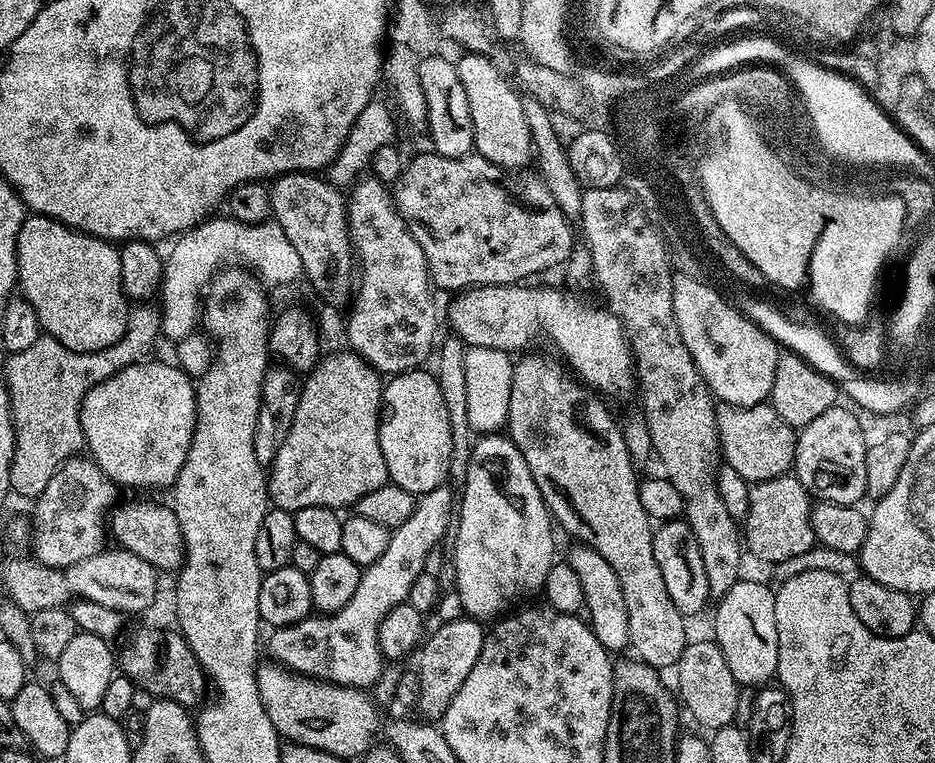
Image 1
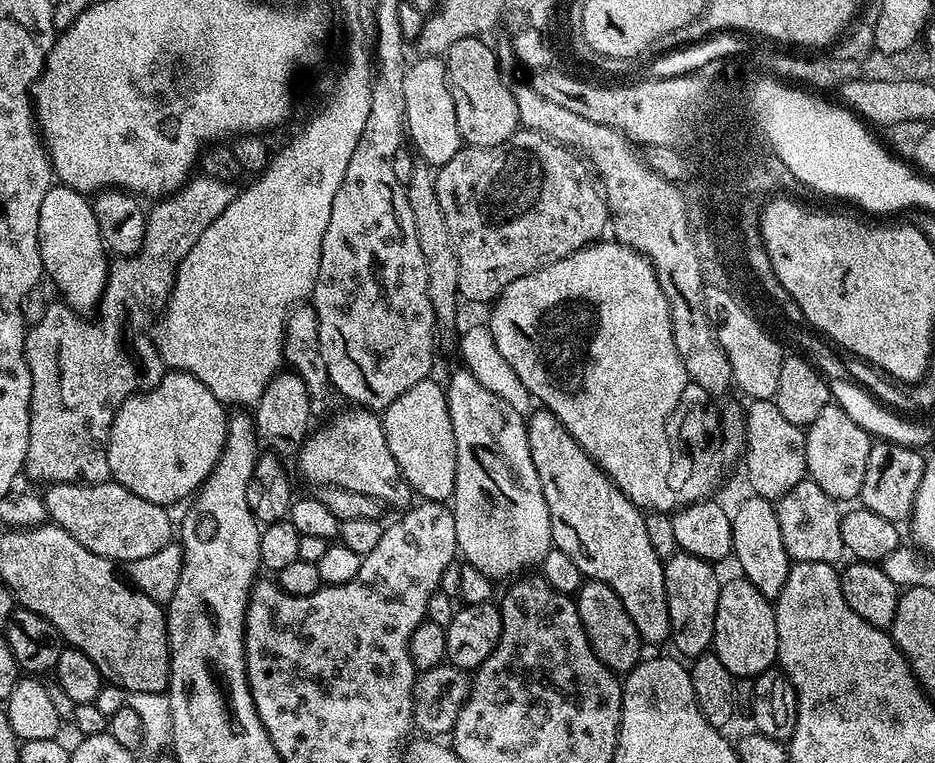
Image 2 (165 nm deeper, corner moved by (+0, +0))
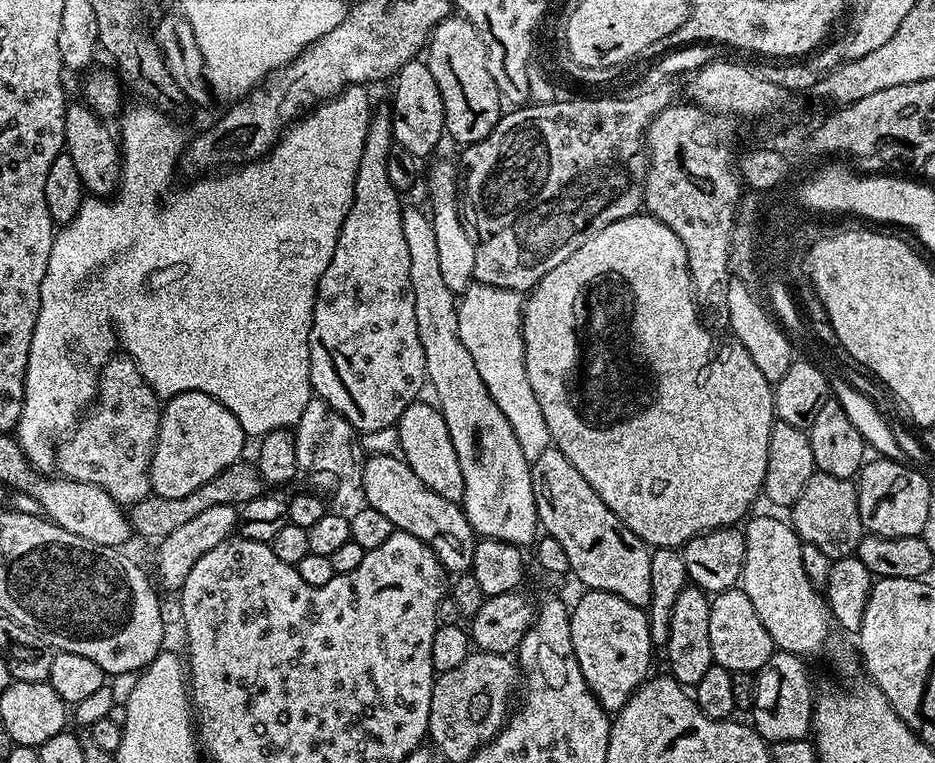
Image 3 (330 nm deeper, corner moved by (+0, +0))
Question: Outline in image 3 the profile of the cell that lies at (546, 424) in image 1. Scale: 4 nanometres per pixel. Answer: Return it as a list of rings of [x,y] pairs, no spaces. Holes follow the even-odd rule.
[[[555,446],[542,450],[542,454],[538,454],[538,458],[531,461],[531,466],[536,519],[539,527],[547,535],[558,538],[558,543],[566,549],[566,558],[570,558],[571,575],[576,575],[585,584],[583,586],[585,589],[618,594],[618,598],[626,598],[626,602],[647,609],[651,601],[652,556],[648,545],[642,542],[642,538],[638,538],[638,534],[634,534],[634,530],[624,526],[614,514],[614,510],[610,510],[606,502],[598,498],[598,494],[594,494],[594,486],[590,486],[590,482],[586,482],[586,478],[582,478],[582,474],[578,474],[574,466],[570,466],[570,458],[566,458],[562,450],[558,450]]]

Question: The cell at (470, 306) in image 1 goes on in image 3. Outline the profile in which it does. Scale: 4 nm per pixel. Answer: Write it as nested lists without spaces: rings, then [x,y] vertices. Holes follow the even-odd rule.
[[[647,214],[627,216],[618,222],[610,222],[610,226],[606,226],[606,230],[598,230],[598,234],[594,234],[594,238],[586,238],[586,242],[582,242],[582,246],[578,246],[578,250],[574,250],[574,254],[570,254],[570,258],[566,258],[566,262],[554,266],[554,270],[550,270],[550,274],[543,276],[532,287],[524,301],[524,321],[520,333],[524,339],[526,378],[530,378],[530,387],[534,389],[534,398],[538,398],[538,406],[542,406],[542,418],[546,418],[549,441],[555,448],[562,450],[562,454],[566,454],[566,458],[570,458],[570,466],[574,466],[574,470],[578,470],[578,474],[582,474],[582,478],[586,478],[586,482],[590,482],[590,486],[594,486],[594,494],[598,494],[598,498],[602,498],[602,502],[606,502],[606,506],[610,510],[614,510],[614,514],[624,523],[624,526],[634,530],[634,534],[638,534],[638,538],[642,538],[642,542],[652,550],[658,548],[680,550],[683,549],[686,542],[690,542],[703,532],[713,532],[715,528],[730,528],[739,525],[749,515],[748,507],[755,502],[756,496],[758,500],[761,495],[766,478],[766,458],[770,454],[770,430],[776,420],[776,407],[772,397],[774,385],[764,377],[762,370],[758,370],[754,358],[750,358],[750,354],[746,351],[746,346],[742,346],[742,342],[738,342],[735,338],[727,338],[728,340],[721,342],[719,348],[715,338],[712,337],[711,330],[700,321],[700,316],[702,317],[701,309],[696,303],[695,294],[692,293],[692,279],[688,269],[686,246],[682,246],[678,234],[674,234],[674,230],[670,230],[670,226],[666,226],[661,220],[655,220],[654,217]]]

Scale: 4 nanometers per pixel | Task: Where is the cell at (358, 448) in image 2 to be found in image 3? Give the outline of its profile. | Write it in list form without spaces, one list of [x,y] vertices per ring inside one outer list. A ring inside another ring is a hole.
[[[396,454],[369,455],[363,464],[363,472],[358,477],[358,484],[364,487],[363,503],[367,507],[390,518],[393,529],[414,534],[414,538],[422,538],[422,542],[426,542],[430,550],[434,550],[445,570],[459,574],[471,569],[478,537],[473,532],[463,507],[434,494],[434,490],[430,490],[430,486],[426,486],[426,482],[422,482],[422,478],[414,474],[414,470],[410,470],[403,458]]]

